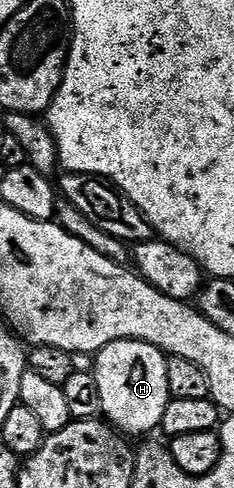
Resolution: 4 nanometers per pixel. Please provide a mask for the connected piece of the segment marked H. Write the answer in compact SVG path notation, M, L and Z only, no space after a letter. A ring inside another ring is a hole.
M115 340L95 353L95 360L103 419L129 437L157 431L170 399L166 382L168 356L141 340Z

